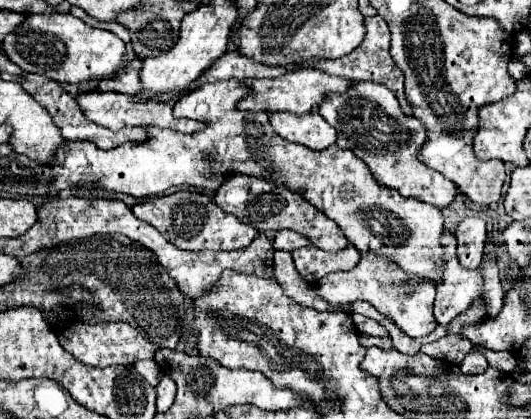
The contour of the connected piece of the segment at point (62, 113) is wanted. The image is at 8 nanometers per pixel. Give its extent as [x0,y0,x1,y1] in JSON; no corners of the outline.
[23,73,147,149]

